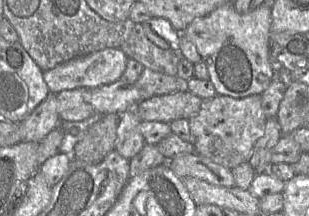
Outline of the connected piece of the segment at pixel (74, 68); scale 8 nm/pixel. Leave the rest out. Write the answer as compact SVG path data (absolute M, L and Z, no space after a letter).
M107 48L63 62L44 71L43 78L54 94L76 88L94 89L122 79L128 59L120 48Z

